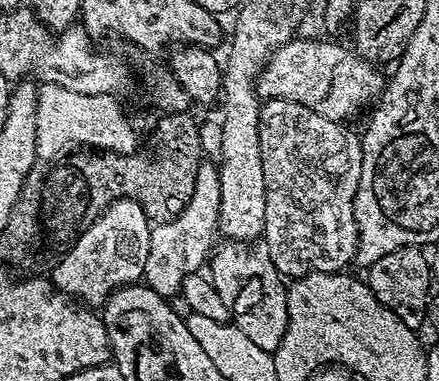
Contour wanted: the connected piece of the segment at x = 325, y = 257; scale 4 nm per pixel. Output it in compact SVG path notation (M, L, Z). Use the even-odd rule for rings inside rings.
M270 98L261 107L259 116L259 148L263 160L263 180L265 181L265 229L263 246L269 251L269 258L277 271L286 279L296 280L304 274L335 274L346 269L345 266L345 222L347 226L347 203L355 200L355 192L359 188L359 176L363 168L363 152L358 131L348 130L348 125L327 120L327 116L319 116L319 112L311 112L311 108L303 108L303 104L295 104L291 100Z

